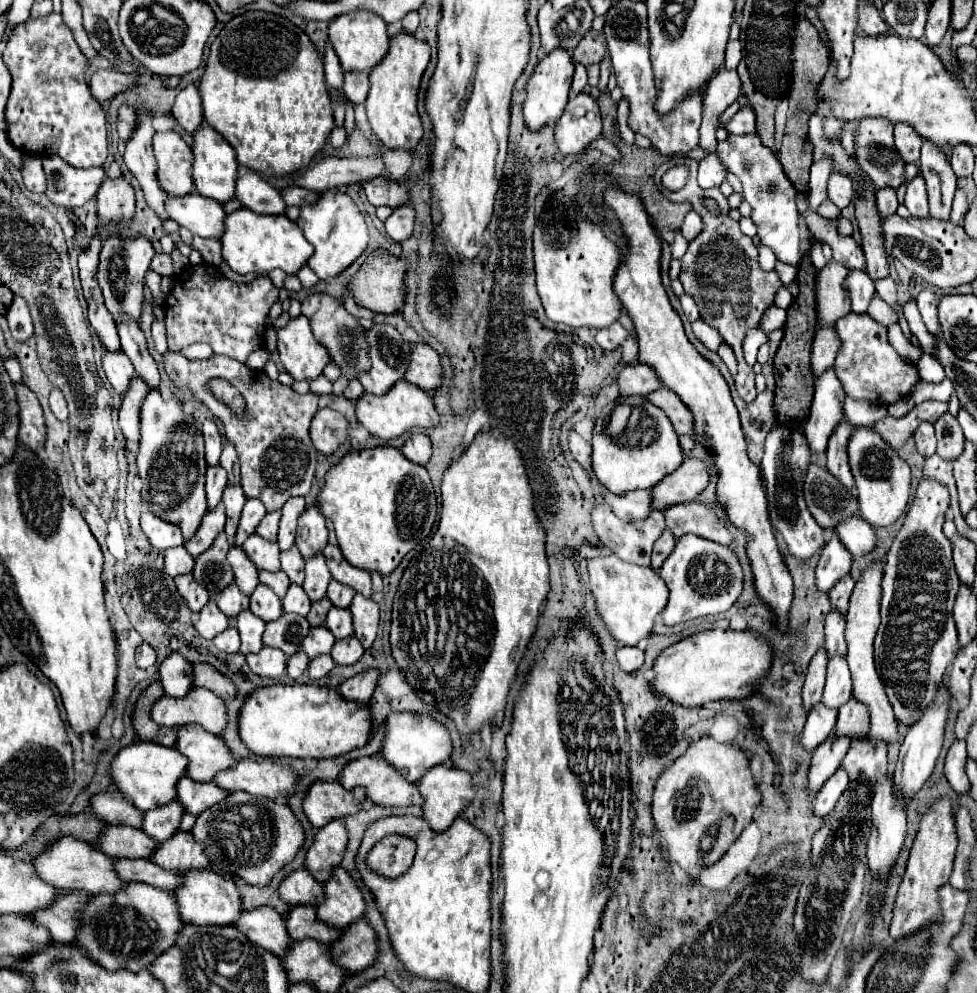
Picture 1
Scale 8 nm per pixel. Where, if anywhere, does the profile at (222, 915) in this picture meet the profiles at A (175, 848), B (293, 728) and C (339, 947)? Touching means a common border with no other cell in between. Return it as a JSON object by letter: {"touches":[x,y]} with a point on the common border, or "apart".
{"A":{"touches":[198,869]},"B":"apart","C":"apart"}

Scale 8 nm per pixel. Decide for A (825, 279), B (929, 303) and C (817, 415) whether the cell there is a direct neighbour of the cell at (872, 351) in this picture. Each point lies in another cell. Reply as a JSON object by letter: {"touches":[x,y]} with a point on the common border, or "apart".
{"A":{"touches":[842,316]},"B":"apart","C":{"touches":[839,380]}}

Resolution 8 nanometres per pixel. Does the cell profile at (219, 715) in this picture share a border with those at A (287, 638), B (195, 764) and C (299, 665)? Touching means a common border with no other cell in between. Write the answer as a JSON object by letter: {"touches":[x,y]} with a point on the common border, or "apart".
{"A":"apart","B":{"touches":[199,725]},"C":"apart"}

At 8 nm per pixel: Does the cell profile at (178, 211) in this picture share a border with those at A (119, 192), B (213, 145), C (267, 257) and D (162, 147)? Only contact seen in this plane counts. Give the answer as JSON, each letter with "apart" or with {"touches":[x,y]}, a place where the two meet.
{"A":"apart","B":{"touches":[208,197]},"C":{"touches":[223,227]},"D":{"touches":[182,195]}}

